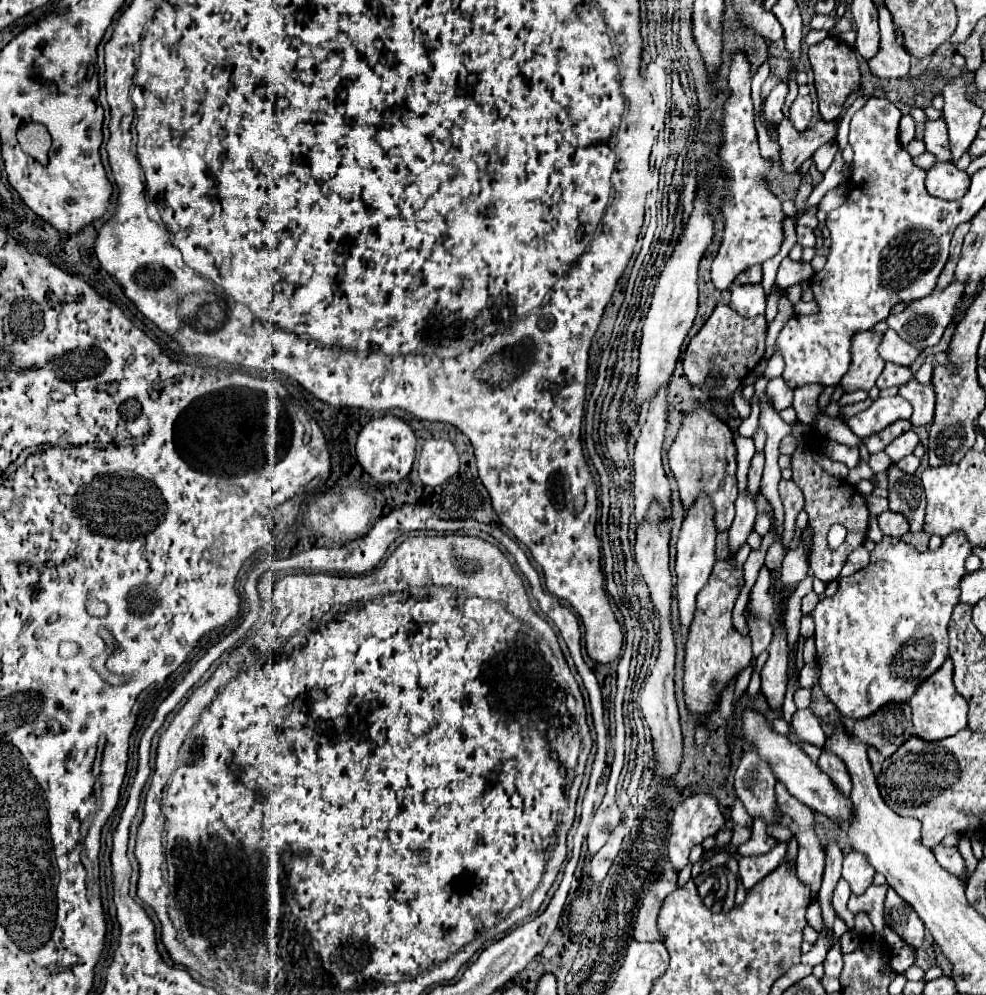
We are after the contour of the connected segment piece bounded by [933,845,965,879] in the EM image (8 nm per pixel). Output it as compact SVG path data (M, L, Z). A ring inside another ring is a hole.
M937 845L937 847L933 849L933 853L935 853L937 861L939 861L949 873L953 873L953 875L959 877L959 879L963 877L965 861L963 861L961 853L957 851L957 847L943 847L943 845Z

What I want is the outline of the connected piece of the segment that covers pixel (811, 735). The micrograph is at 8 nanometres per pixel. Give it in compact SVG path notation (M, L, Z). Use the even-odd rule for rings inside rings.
M801 709L793 715L791 719L791 727L795 729L797 737L801 743L811 743L817 747L823 747L825 743L825 733L821 729L819 719L809 711L809 709Z

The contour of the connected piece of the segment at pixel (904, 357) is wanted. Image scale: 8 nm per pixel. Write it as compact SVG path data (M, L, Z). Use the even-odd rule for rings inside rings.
M887 329L885 335L883 335L883 341L879 345L879 355L885 361L891 361L891 363L909 367L917 359L919 351L913 349L913 345L901 341L901 337L893 329Z

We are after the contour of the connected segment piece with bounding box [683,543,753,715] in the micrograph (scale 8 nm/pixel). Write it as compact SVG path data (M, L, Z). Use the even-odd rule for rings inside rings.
M745 543L737 551L737 557L727 557L727 559L717 561L707 585L697 595L697 609L695 609L693 621L689 625L687 643L685 643L685 661L683 661L685 703L687 703L687 709L695 715L711 713L713 701L723 691L727 681L731 677L735 677L741 669L745 669L753 657L751 655L751 637L741 635L733 627L733 619L731 619L733 605L745 585L743 565L745 565L749 553L751 553L751 547Z

